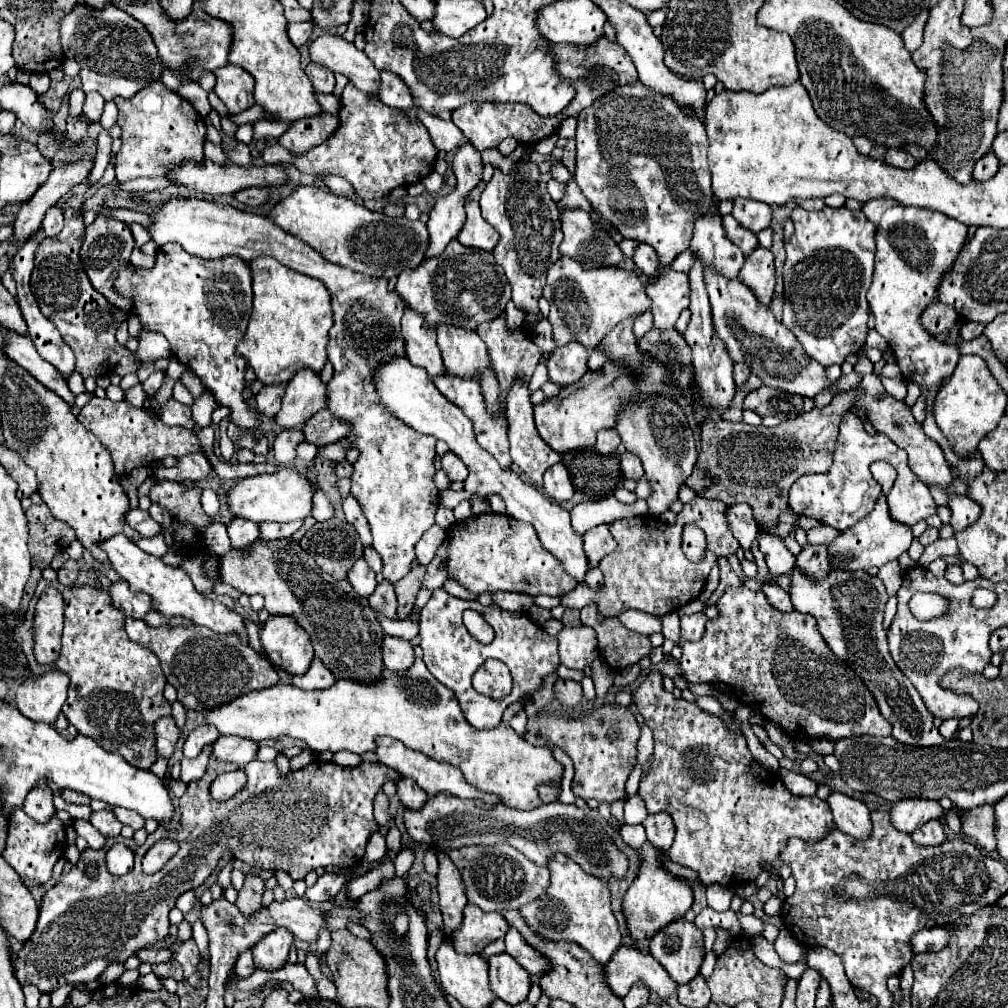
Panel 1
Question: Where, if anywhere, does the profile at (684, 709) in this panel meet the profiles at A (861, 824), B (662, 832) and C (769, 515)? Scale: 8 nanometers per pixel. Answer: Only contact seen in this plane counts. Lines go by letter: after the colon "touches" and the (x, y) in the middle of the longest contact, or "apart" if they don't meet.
A: touches (831, 813)
B: touches (673, 824)
C: apart

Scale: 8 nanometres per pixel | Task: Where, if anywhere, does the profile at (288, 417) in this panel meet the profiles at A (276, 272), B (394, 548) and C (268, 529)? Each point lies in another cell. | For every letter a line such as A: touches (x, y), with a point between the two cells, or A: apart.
A: touches (300, 370)
B: touches (326, 395)
C: apart

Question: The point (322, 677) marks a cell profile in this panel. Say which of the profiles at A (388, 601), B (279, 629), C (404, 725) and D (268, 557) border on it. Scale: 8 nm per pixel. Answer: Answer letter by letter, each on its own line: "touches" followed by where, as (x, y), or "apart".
A: apart
B: touches (307, 669)
C: touches (312, 689)
D: touches (326, 667)

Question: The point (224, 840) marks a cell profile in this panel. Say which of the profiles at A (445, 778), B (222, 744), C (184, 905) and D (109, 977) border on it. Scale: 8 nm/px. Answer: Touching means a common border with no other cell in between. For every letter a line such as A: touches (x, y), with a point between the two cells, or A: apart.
A: touches (391, 768)
B: touches (223, 761)
C: touches (181, 895)
D: touches (108, 967)

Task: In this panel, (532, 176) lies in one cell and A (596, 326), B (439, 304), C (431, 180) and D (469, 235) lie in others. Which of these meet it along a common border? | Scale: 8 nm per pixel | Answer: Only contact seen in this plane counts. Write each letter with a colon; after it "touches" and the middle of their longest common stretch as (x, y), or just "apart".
A: touches (546, 274)
B: touches (503, 272)
C: apart
D: touches (489, 224)

